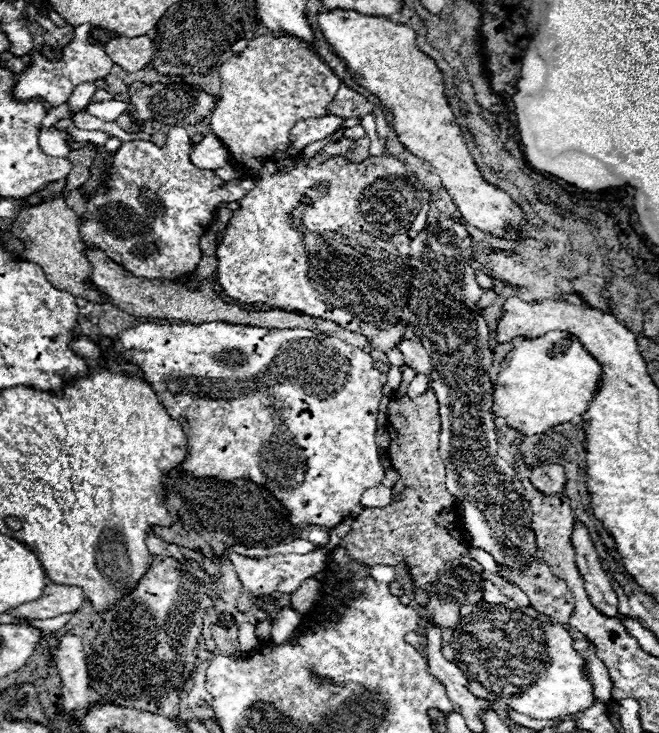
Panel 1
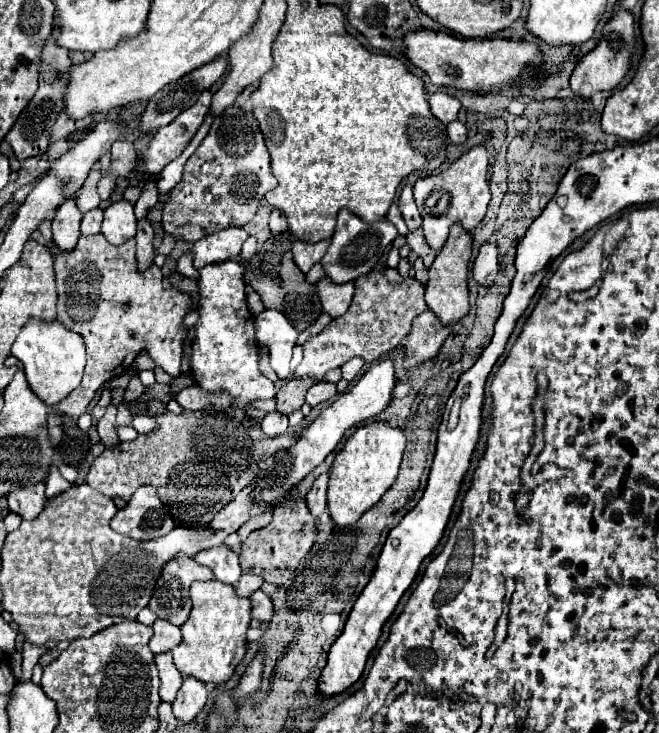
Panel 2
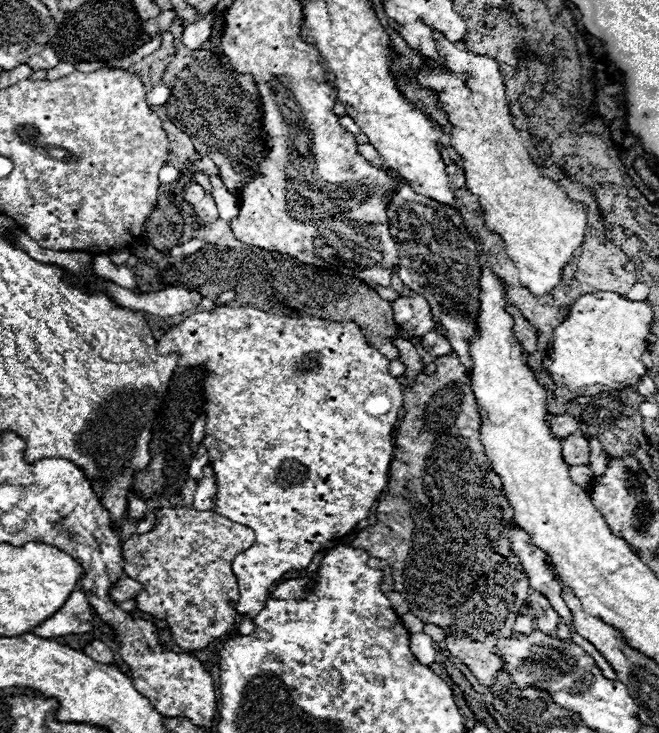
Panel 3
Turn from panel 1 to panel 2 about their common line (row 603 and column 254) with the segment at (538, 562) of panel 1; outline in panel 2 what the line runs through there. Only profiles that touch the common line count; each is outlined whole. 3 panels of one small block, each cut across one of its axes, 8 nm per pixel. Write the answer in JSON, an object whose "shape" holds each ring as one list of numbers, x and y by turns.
{"shape":[[290,494,288,498,284,498,280,504,274,506,274,518,272,518,272,522,266,528,250,532,248,538,242,542,242,550,240,550,242,572,258,574,266,582,276,584,276,586,286,584,288,578,298,568,300,560,310,552,310,548,318,540,316,522,318,520,308,510,304,496]]}

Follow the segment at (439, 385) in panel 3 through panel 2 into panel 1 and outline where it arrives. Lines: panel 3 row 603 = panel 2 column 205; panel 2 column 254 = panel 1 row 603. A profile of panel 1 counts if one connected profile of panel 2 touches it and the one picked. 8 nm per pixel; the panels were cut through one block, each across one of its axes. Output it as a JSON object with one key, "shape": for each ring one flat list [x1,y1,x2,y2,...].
{"shape":[[426,390,418,398,390,400,388,410,390,446,388,458,392,468,400,474,392,488,392,504,386,508,366,508,352,522,352,528,340,540,340,548,354,560,366,566,394,566,406,562,412,572,414,592,424,612,442,628,456,628,458,608,462,604,478,604,480,594,480,570,468,556,468,542,464,540,464,528,458,524,458,514,452,510,452,494,446,490,446,468,438,454,440,416,438,402,432,390]]}

